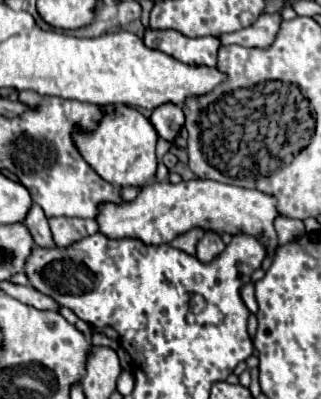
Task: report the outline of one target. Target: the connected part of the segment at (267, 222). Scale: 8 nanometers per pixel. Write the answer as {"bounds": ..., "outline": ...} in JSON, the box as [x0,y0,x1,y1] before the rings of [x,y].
{"bounds":[96,179,278,257],"outline":[[[192,179],[182,181],[178,185],[172,183],[148,183],[142,187],[140,195],[132,203],[122,205],[102,205],[100,213],[96,217],[100,225],[100,233],[112,239],[122,237],[134,237],[148,245],[164,245],[170,243],[174,237],[200,227],[204,231],[214,231],[218,235],[252,235],[260,239],[260,243],[266,247],[268,255],[272,257],[278,249],[278,233],[274,229],[274,221],[278,217],[276,199],[268,193],[256,191],[256,189],[242,189],[210,179]]]}

